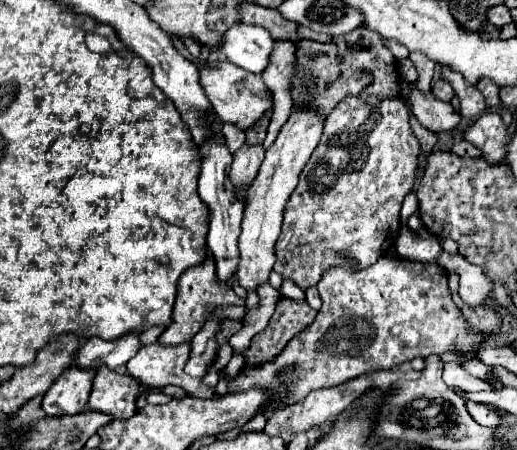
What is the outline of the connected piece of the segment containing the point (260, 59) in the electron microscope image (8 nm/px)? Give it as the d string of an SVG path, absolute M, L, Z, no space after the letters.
M237 23L231 25L221 37L223 55L251 73L261 73L269 63L269 53L273 49L271 35L259 25Z

